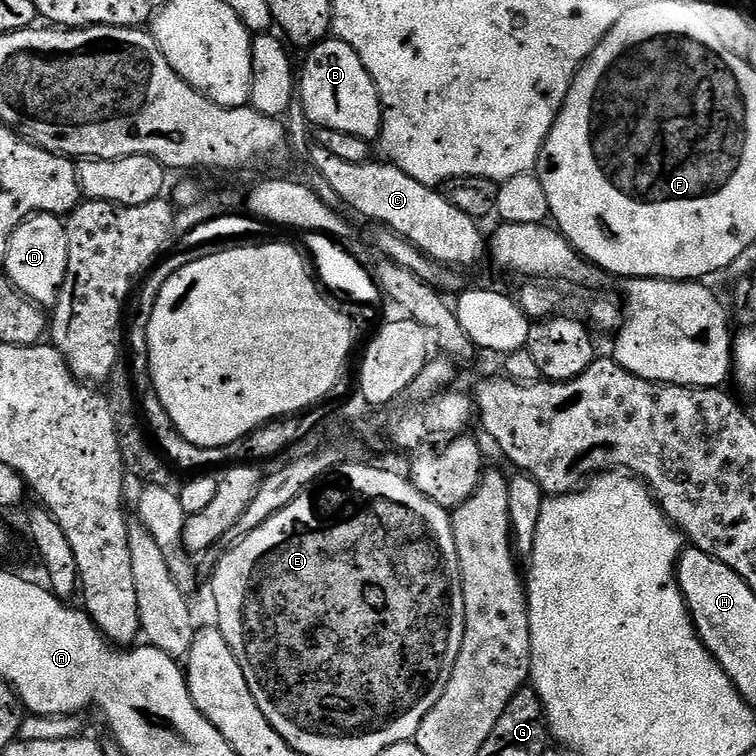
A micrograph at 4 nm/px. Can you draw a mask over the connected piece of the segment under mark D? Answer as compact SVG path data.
M37 212L29 220L24 220L14 230L8 240L6 262L2 266L9 280L23 296L30 297L34 303L45 310L56 307L62 282L66 278L68 265L68 230L65 221L48 212Z

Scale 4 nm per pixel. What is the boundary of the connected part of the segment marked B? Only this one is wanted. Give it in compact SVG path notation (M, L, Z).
M335 38L321 40L305 56L308 57L304 60L304 69L298 72L298 93L309 125L342 130L342 134L375 141L380 134L380 99L366 66L362 66L362 58L346 42Z

